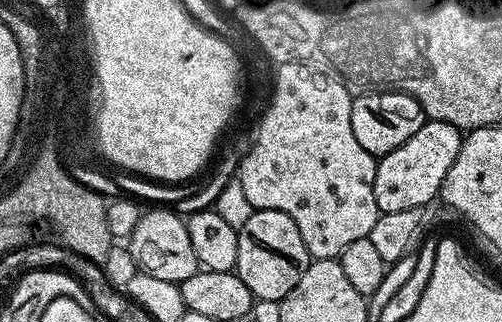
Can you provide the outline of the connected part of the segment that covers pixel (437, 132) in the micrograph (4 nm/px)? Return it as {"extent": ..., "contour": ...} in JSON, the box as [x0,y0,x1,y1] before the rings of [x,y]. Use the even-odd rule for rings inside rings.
{"extent":[373,121,464,214],"contour":[[[424,121],[423,127],[401,148],[393,148],[393,152],[382,155],[375,163],[375,179],[373,180],[373,196],[377,200],[380,214],[389,212],[405,212],[427,208],[431,201],[440,197],[443,181],[457,160],[457,152],[461,152],[464,135],[453,124]]]}

